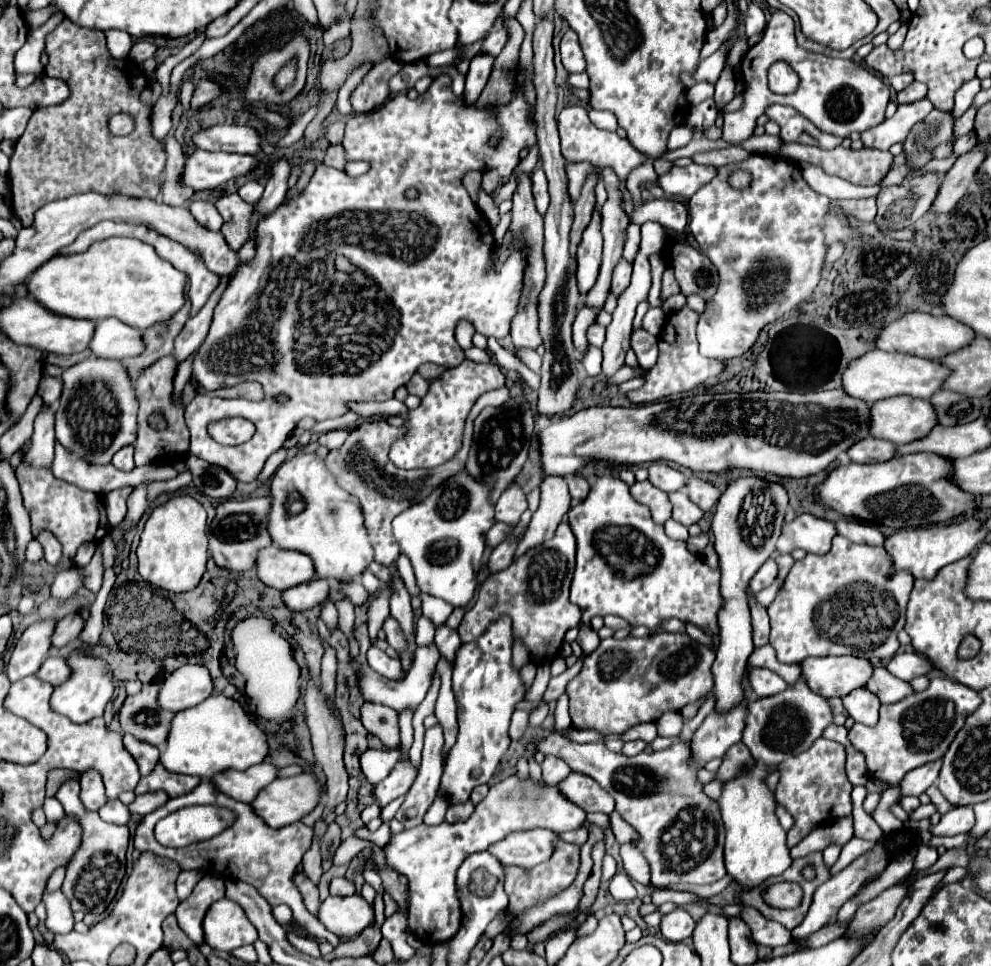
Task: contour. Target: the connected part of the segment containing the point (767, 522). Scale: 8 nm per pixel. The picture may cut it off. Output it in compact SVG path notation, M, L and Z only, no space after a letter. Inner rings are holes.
M739 477L729 481L725 493L717 503L711 529L715 533L715 549L719 553L719 567L721 567L721 595L725 599L725 605L719 611L721 633L719 633L717 657L711 667L715 679L713 695L717 713L727 713L745 699L741 679L747 659L755 649L751 641L751 615L745 585L775 551L775 543L783 527L787 505L789 505L787 489L781 483L773 483L761 477Z

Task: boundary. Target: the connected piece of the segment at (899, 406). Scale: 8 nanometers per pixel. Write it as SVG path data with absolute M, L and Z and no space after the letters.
M889 397L871 407L871 435L895 445L923 439L935 425L935 407L923 399Z

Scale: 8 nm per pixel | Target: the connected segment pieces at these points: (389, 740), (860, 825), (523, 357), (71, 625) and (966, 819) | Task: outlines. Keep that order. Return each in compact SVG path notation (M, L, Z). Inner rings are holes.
M365 701L361 705L361 723L387 747L399 747L399 713L395 709Z
M863 785L853 787L853 821L855 821L855 837L865 841L877 841L883 837L883 831L875 821L863 811L863 799L867 795L867 789Z
M515 348L514 353L529 369L535 373L539 373L542 359L536 350L530 348Z
M79 611L69 613L69 615L63 617L63 619L59 621L59 625L55 627L53 645L55 645L55 647L63 647L63 645L67 645L69 641L77 639L79 633L81 633L81 629L83 629L83 625L85 625L85 621L83 621L83 617L81 617Z
M955 807L953 811L945 813L935 827L931 827L931 835L951 837L951 835L959 835L959 833L969 833L973 825L975 825L973 809L971 807Z

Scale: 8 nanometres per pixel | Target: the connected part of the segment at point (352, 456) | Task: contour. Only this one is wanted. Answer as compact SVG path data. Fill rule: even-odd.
M507 387L499 389L497 393L483 393L483 397L479 397L467 417L465 423L465 433L463 433L463 447L455 453L453 459L449 459L447 463L435 467L435 469L399 469L389 461L389 449L395 443L395 435L405 435L405 427L391 427L385 419L381 421L369 421L363 423L357 431L353 431L347 441L339 447L339 449L331 449L329 455L325 457L327 467L331 469L331 473L335 473L339 485L349 491L351 495L355 495L363 507L363 519L365 519L365 527L371 535L371 543L373 543L373 551L375 551L375 561L381 565L391 565L395 563L395 559L399 557L399 545L393 539L391 533L391 521L395 515L399 515L403 509L411 507L413 503L423 501L423 497L427 497L427 493L431 493L431 489L435 489L437 485L441 485L447 477L463 471L465 461L467 461L467 451L471 447L471 433L473 433L473 419L481 413L483 407L487 405L503 405L509 399L509 391Z

